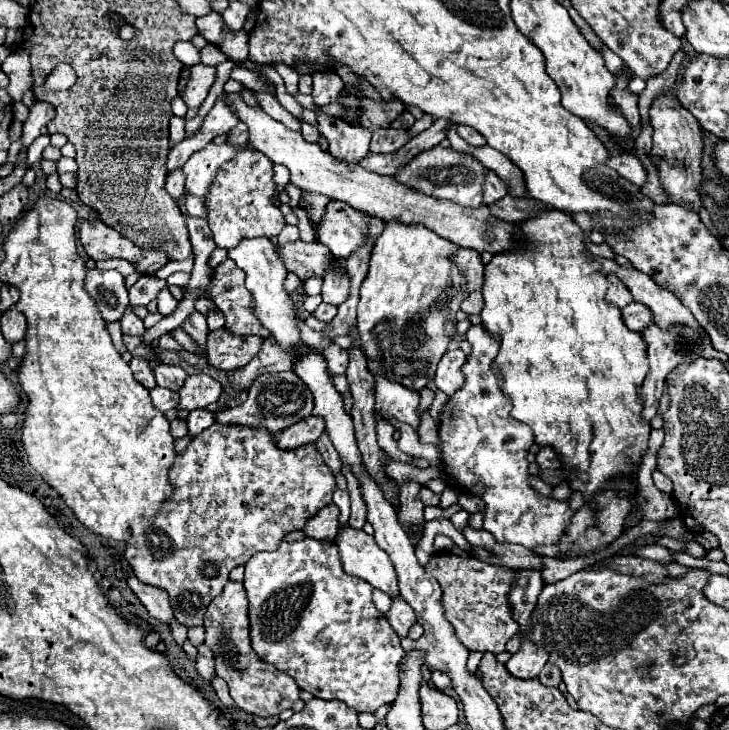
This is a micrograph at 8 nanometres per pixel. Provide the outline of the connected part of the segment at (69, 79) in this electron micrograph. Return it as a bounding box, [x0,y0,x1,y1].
[38,64,76,92]

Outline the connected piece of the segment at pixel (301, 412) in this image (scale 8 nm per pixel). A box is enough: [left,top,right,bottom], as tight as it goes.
[216,372,312,436]

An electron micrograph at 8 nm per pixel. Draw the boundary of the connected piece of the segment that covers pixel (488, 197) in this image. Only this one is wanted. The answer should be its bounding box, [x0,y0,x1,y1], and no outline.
[484,170,506,204]

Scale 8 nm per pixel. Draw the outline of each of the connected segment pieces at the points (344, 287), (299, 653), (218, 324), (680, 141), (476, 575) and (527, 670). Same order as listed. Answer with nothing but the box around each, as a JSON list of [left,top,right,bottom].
[[321,272,348,306],[244,538,404,712],[206,306,224,330],[650,92,702,210],[424,554,520,654],[506,642,548,680]]

